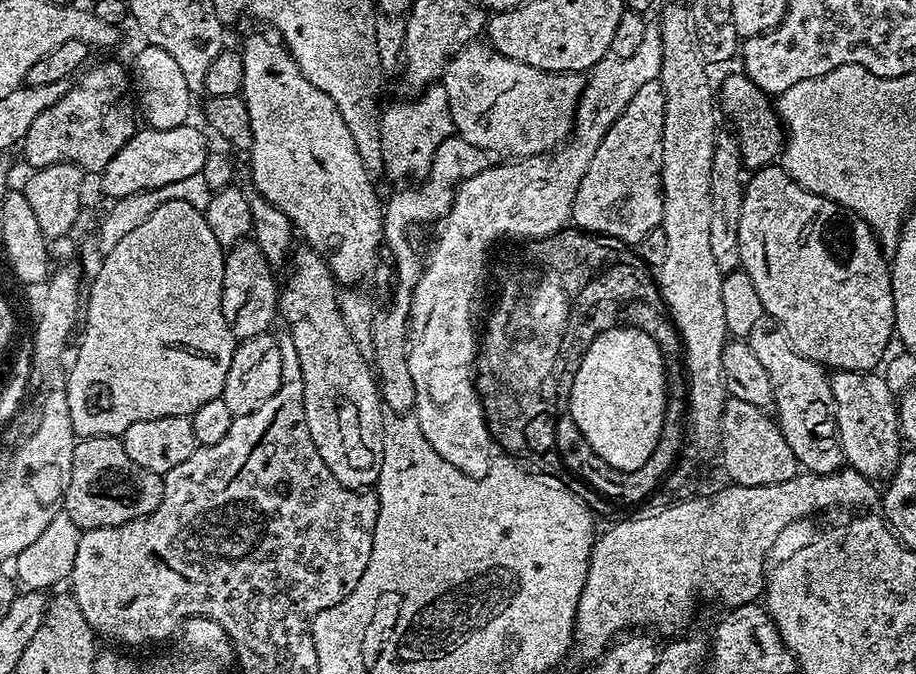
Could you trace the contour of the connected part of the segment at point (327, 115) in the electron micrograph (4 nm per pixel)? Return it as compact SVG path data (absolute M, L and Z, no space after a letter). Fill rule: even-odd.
M274 30L252 32L239 49L242 58L244 87L242 95L250 114L252 131L252 184L255 195L264 196L292 223L293 229L328 263L333 276L344 286L356 286L376 268L382 256L384 239L384 210L382 196L372 185L373 177L354 146L354 134L342 122L342 114L328 95L318 90L298 70L296 59L284 46L284 41Z

